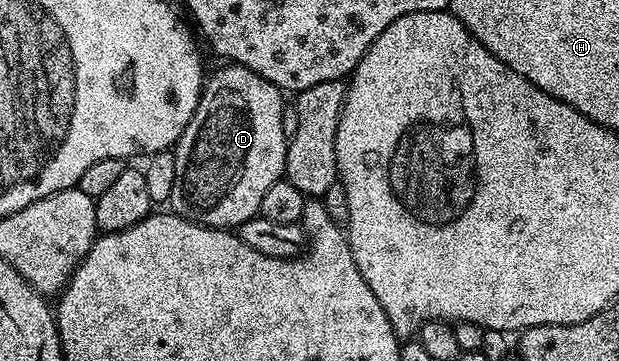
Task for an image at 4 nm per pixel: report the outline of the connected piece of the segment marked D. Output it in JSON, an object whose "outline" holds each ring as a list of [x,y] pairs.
{"outline":[[[228,62],[223,66],[227,67],[221,68],[220,71],[215,72],[212,77],[210,74],[210,77],[204,82],[203,94],[199,97],[197,109],[193,113],[189,125],[185,125],[185,129],[181,133],[178,143],[176,143],[173,148],[175,160],[177,161],[177,181],[173,181],[173,193],[171,194],[169,207],[174,214],[181,216],[182,219],[188,219],[194,223],[201,223],[205,227],[237,229],[245,221],[249,221],[259,215],[261,197],[265,197],[267,190],[273,186],[273,181],[284,178],[287,170],[287,144],[289,142],[289,136],[287,136],[283,128],[284,92],[280,91],[277,85],[273,85],[273,81],[267,81],[265,77],[253,73],[253,69],[242,67],[240,63]]]}

